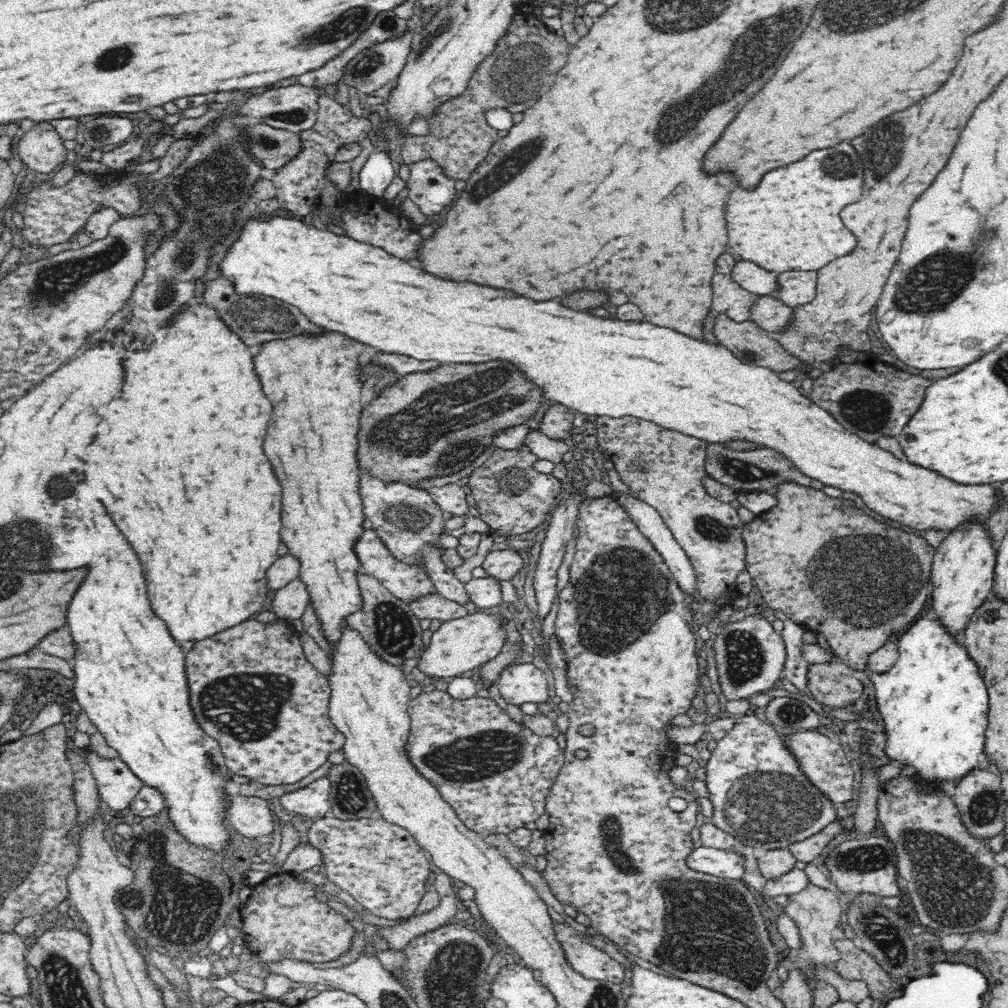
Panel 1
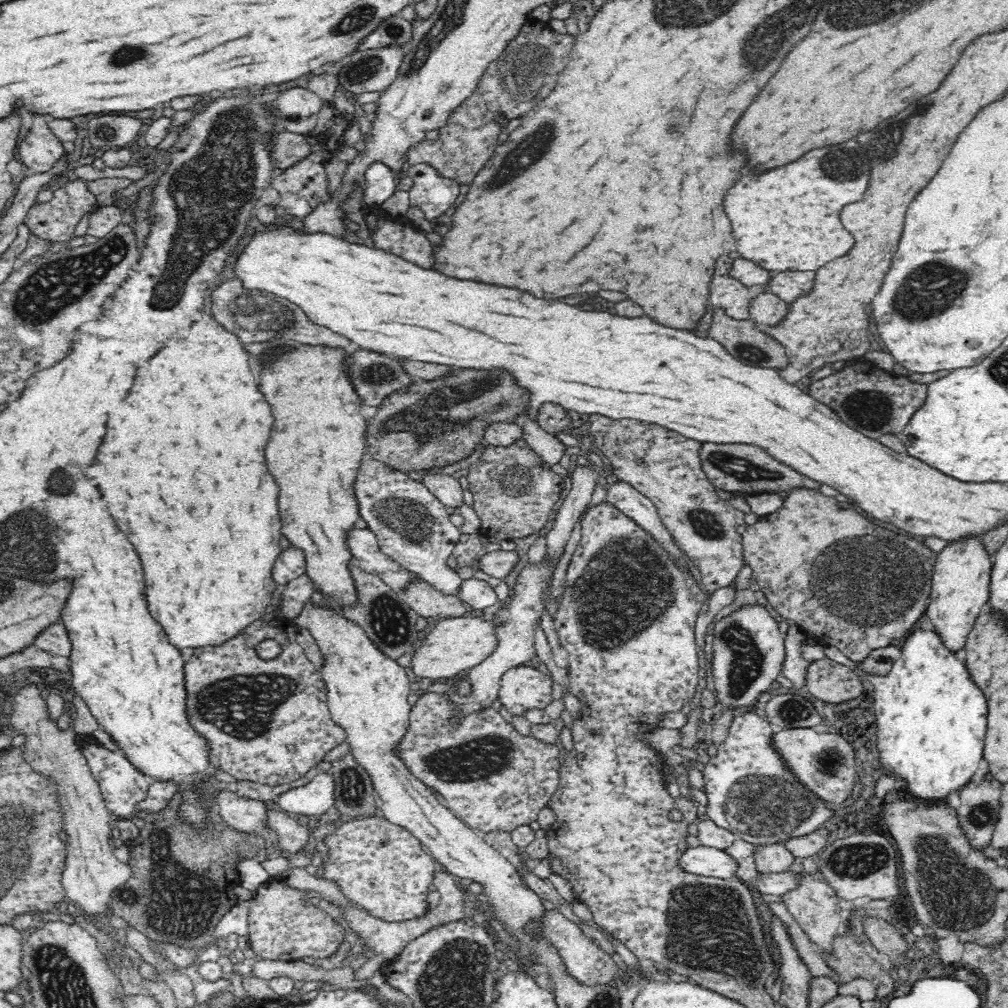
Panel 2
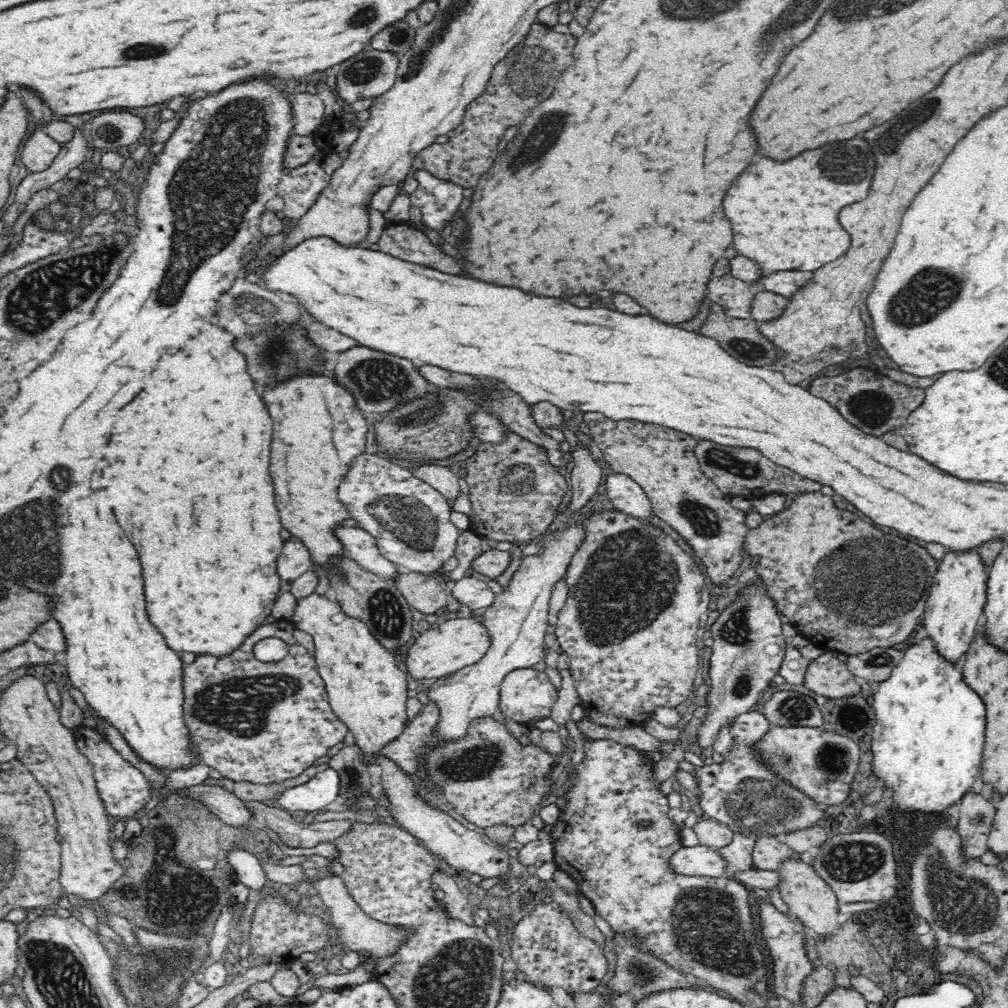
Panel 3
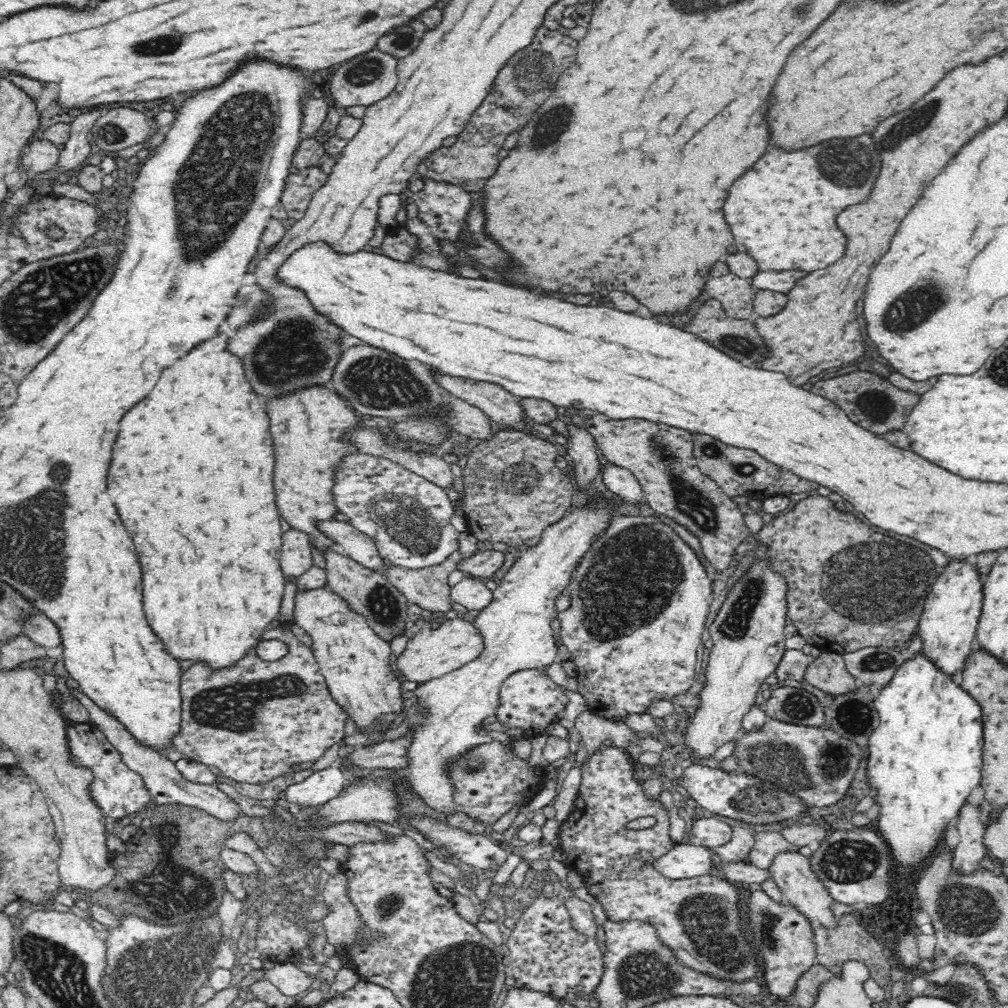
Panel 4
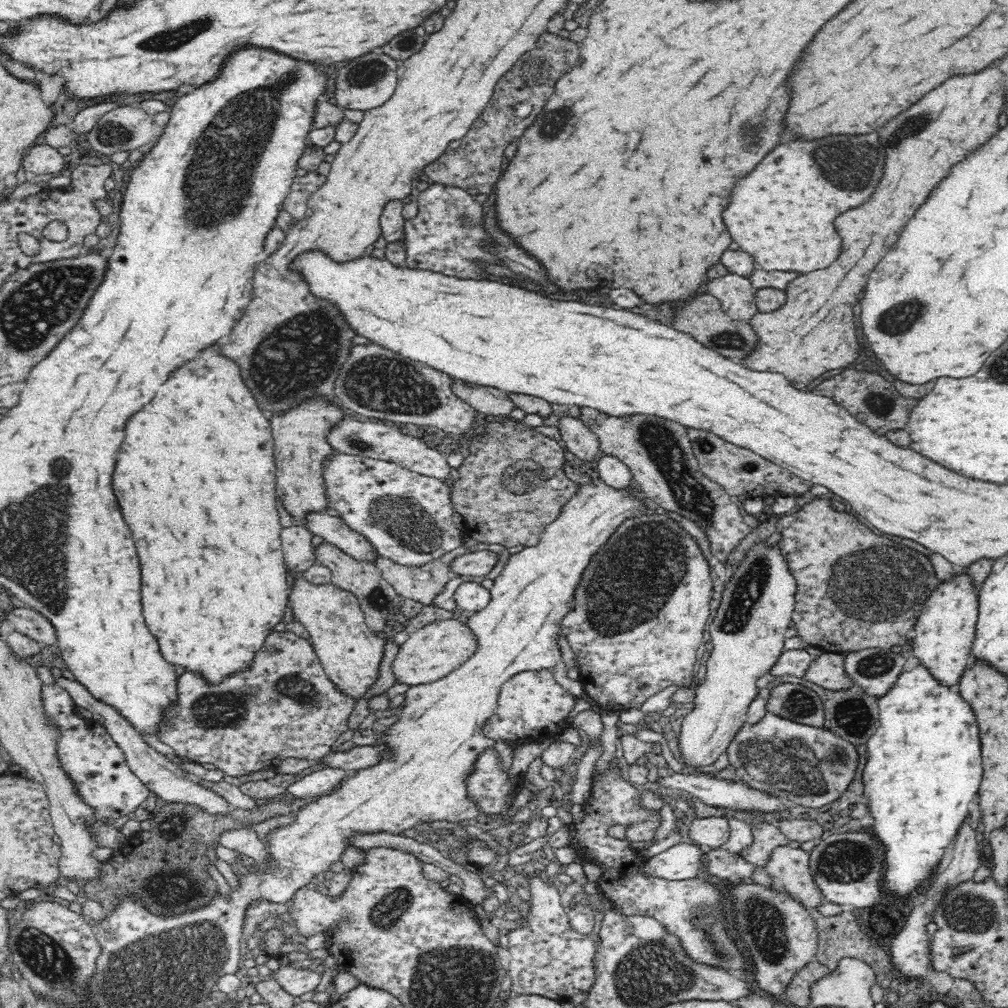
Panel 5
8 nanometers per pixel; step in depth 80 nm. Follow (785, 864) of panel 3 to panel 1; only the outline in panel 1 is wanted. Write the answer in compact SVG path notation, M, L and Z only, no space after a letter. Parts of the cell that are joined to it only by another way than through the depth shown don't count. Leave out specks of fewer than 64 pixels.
M809 883L799 893L788 896L785 911L798 925L800 937L804 943L804 948L800 952L792 952L793 955L790 955L790 960L793 964L798 965L798 969L802 969L808 975L810 986L813 986L816 980L811 978L811 968L818 963L833 967L832 964L839 959L838 949L832 942L832 930L838 926L840 912L842 912L842 907L838 903L838 896L833 888L826 890L826 888L820 888L820 886Z

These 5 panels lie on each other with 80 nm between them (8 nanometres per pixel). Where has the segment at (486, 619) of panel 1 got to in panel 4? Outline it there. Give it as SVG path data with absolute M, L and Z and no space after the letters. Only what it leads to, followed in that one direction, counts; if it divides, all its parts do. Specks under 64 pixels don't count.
M459 618L448 619L434 630L427 625L419 627L414 634L408 634L407 646L396 659L396 668L404 680L433 681L469 663L481 653L482 649L481 634L471 622Z

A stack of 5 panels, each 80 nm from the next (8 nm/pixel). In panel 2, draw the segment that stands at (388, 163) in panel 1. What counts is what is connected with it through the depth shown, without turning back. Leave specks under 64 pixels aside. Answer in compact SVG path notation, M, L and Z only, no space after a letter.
M372 164L366 170L366 190L364 190L363 200L365 207L378 209L386 200L391 199L396 190L396 182L389 168L383 164Z

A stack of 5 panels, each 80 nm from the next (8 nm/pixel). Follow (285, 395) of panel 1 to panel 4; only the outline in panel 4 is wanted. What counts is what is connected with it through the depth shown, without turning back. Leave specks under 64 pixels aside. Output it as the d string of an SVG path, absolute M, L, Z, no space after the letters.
M306 390L306 394L298 394L298 398L286 398L286 402L274 402L274 406L268 408L270 416L270 432L274 438L274 454L276 454L276 470L274 470L274 486L276 486L276 502L280 508L280 514L289 525L302 530L310 535L312 546L323 550L337 545L326 535L316 529L316 521L320 519L332 519L338 510L335 508L331 497L331 474L335 464L344 456L353 452L349 444L341 440L341 434L350 427L361 425L362 421L354 415L354 410L342 402L336 394L330 394L328 390Z

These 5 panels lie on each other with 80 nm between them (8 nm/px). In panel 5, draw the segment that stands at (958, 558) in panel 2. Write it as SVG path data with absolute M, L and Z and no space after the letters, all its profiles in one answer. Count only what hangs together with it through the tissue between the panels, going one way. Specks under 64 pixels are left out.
M959 570L948 582L933 590L923 603L922 614L914 625L912 652L918 658L918 665L922 665L940 686L948 689L958 684L972 660L971 648L978 616L977 596L971 580Z

